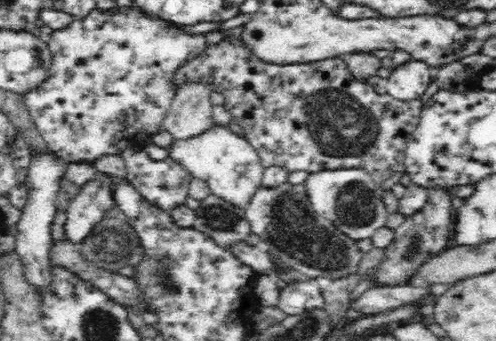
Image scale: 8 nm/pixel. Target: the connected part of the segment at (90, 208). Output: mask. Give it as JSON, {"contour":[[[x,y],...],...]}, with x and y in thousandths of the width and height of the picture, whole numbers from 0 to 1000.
{"contour":[[[202,513],[157,548],[133,619],[131,698],[157,724],[183,686],[183,669],[230,610],[226,575],[228,522]]]}

